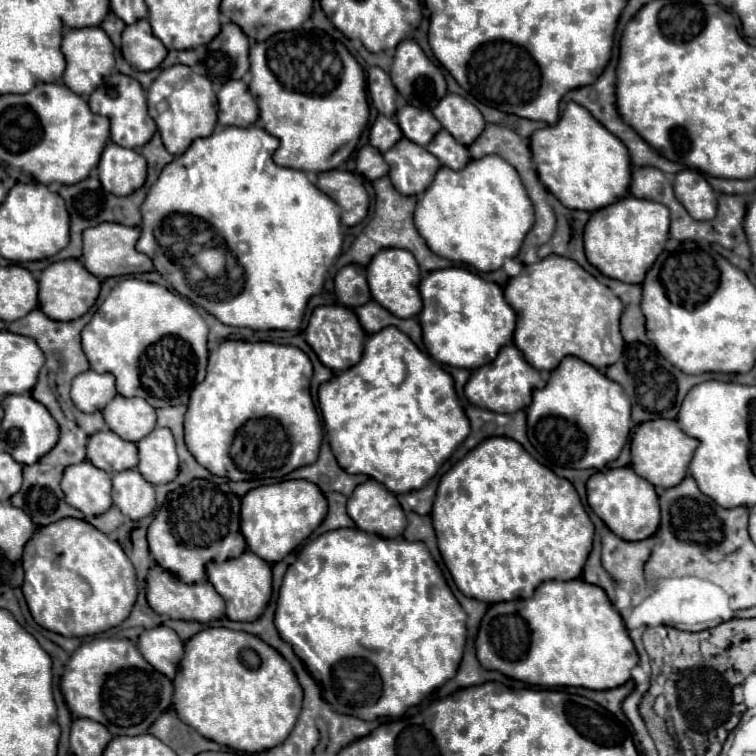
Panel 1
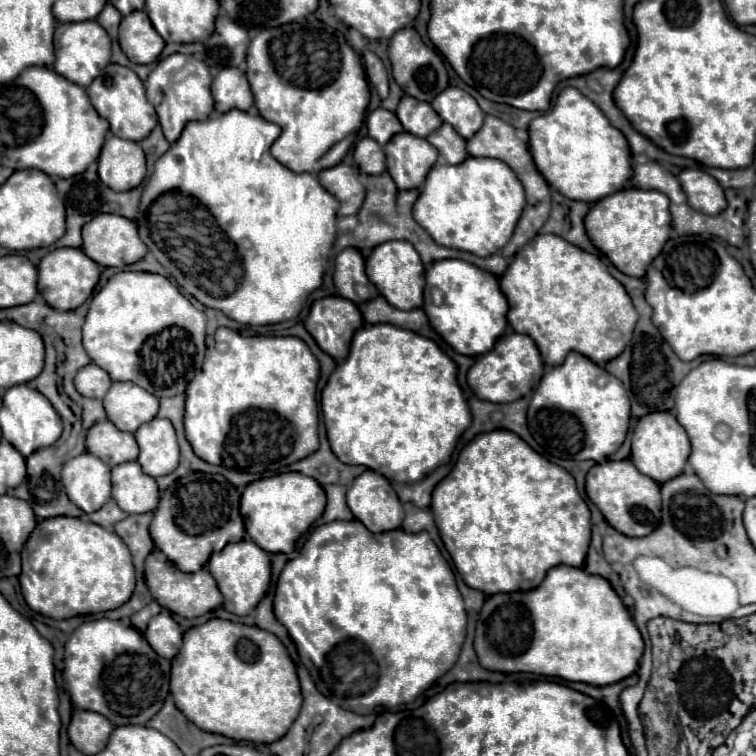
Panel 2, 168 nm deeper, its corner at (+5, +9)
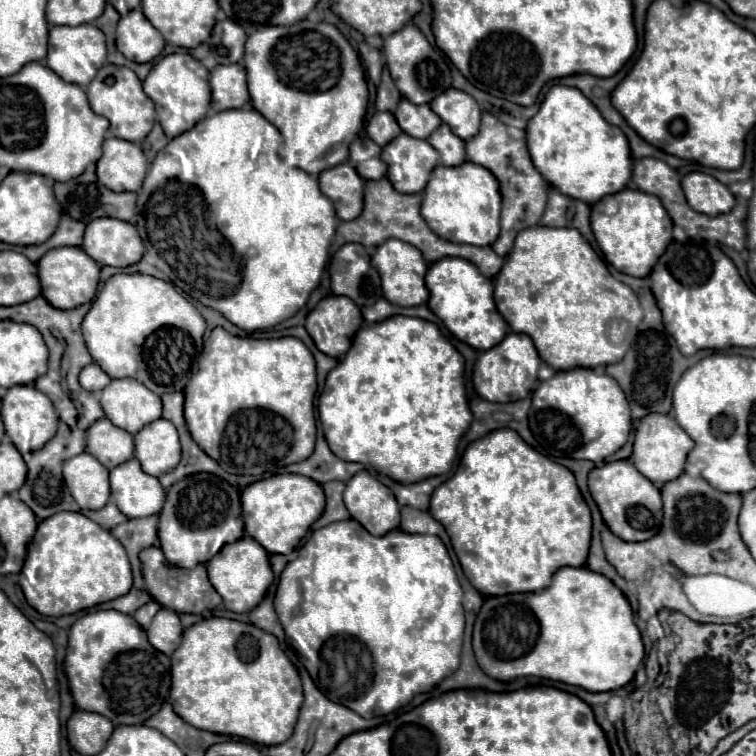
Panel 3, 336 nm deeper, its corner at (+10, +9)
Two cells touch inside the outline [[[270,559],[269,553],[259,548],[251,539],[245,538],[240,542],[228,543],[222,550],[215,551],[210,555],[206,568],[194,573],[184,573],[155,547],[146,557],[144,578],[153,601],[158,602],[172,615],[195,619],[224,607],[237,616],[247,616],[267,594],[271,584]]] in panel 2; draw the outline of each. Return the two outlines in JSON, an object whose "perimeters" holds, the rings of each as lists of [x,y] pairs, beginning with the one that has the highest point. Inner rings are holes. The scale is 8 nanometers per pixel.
{"perimeters":[[[[245,538],[236,543],[228,543],[222,550],[210,555],[206,568],[216,580],[222,593],[223,607],[237,616],[247,616],[261,602],[269,589],[271,566],[270,555],[259,548],[251,539]]],[[[155,547],[155,550],[146,557],[144,578],[153,601],[158,602],[164,610],[171,612],[172,615],[177,614],[182,618],[195,619],[223,607],[222,593],[207,568],[194,573],[181,572],[178,567],[171,564],[163,552],[158,550],[158,547]]]]}

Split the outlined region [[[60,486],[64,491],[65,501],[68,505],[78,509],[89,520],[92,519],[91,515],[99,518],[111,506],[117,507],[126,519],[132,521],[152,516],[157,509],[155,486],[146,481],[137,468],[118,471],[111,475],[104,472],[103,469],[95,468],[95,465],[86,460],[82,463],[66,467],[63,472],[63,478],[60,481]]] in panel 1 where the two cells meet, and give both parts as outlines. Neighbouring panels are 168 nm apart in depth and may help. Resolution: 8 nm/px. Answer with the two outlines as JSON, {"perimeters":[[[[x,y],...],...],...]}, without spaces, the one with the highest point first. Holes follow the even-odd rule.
{"perimeters":[[[[88,460],[69,465],[60,481],[65,501],[87,516],[99,518],[112,506],[112,476],[103,469],[95,468]]],[[[137,468],[112,474],[112,506],[117,507],[128,520],[137,521],[154,515],[157,509],[156,489],[139,473]]]]}

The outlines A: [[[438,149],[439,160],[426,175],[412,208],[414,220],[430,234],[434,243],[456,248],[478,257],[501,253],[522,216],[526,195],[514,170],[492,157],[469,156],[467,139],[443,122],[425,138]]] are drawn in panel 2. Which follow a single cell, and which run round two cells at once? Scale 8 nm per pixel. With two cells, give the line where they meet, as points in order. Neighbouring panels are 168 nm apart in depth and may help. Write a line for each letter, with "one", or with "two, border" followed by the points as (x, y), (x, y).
A: two, border (468, 155), (455, 164), (439, 161)

